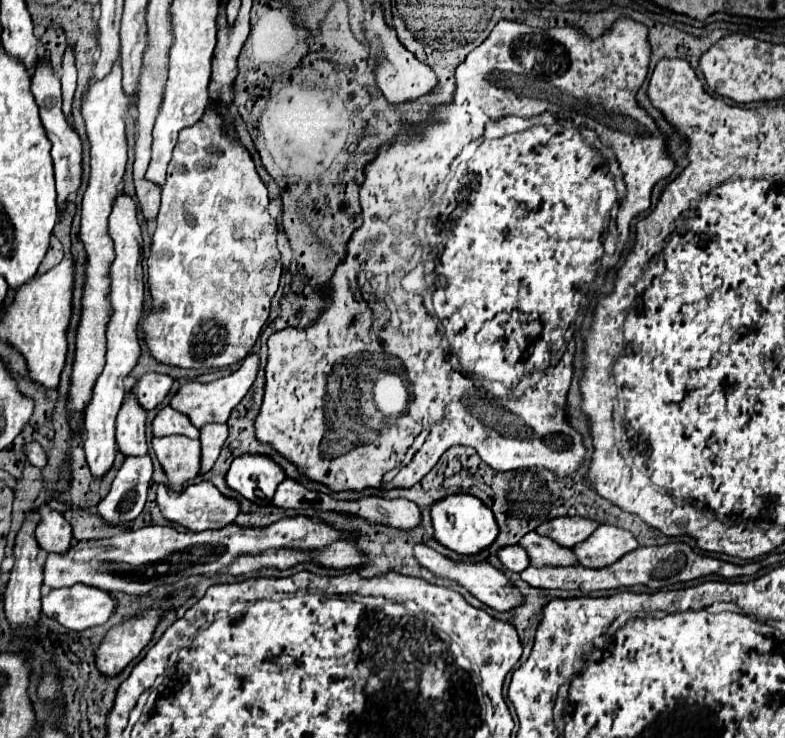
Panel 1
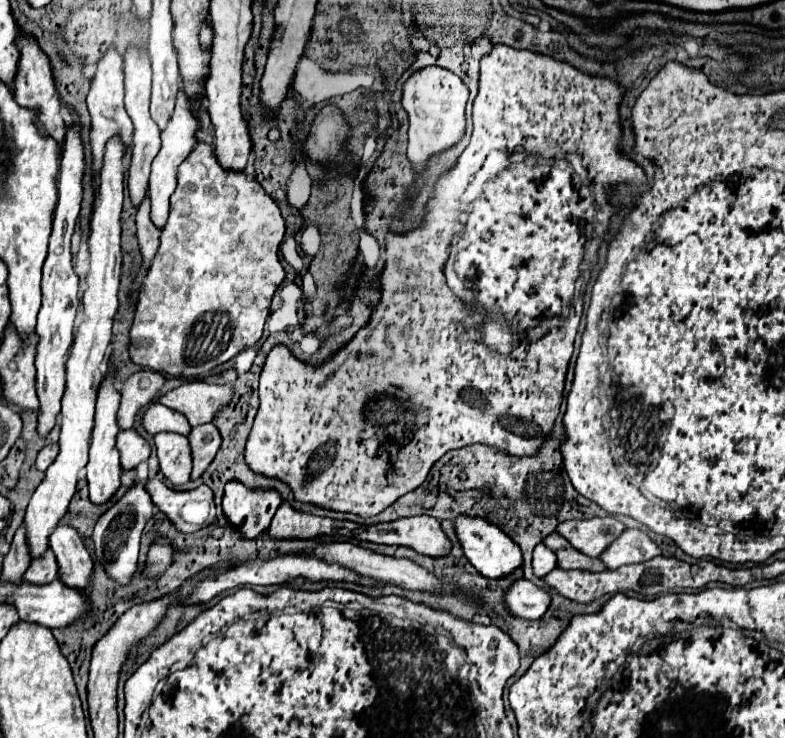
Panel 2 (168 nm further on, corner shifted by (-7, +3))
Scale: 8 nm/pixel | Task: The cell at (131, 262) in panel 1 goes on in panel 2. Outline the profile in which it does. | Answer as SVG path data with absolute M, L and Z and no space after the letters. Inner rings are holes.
M107 375L103 379L103 385L99 389L97 397L97 413L95 413L95 427L91 435L91 447L89 447L89 463L87 463L87 483L89 483L89 499L95 505L107 503L121 485L121 465L119 465L119 451L115 451L115 439L119 433L119 427L115 425L115 413L119 409L119 391L113 387L113 375Z

